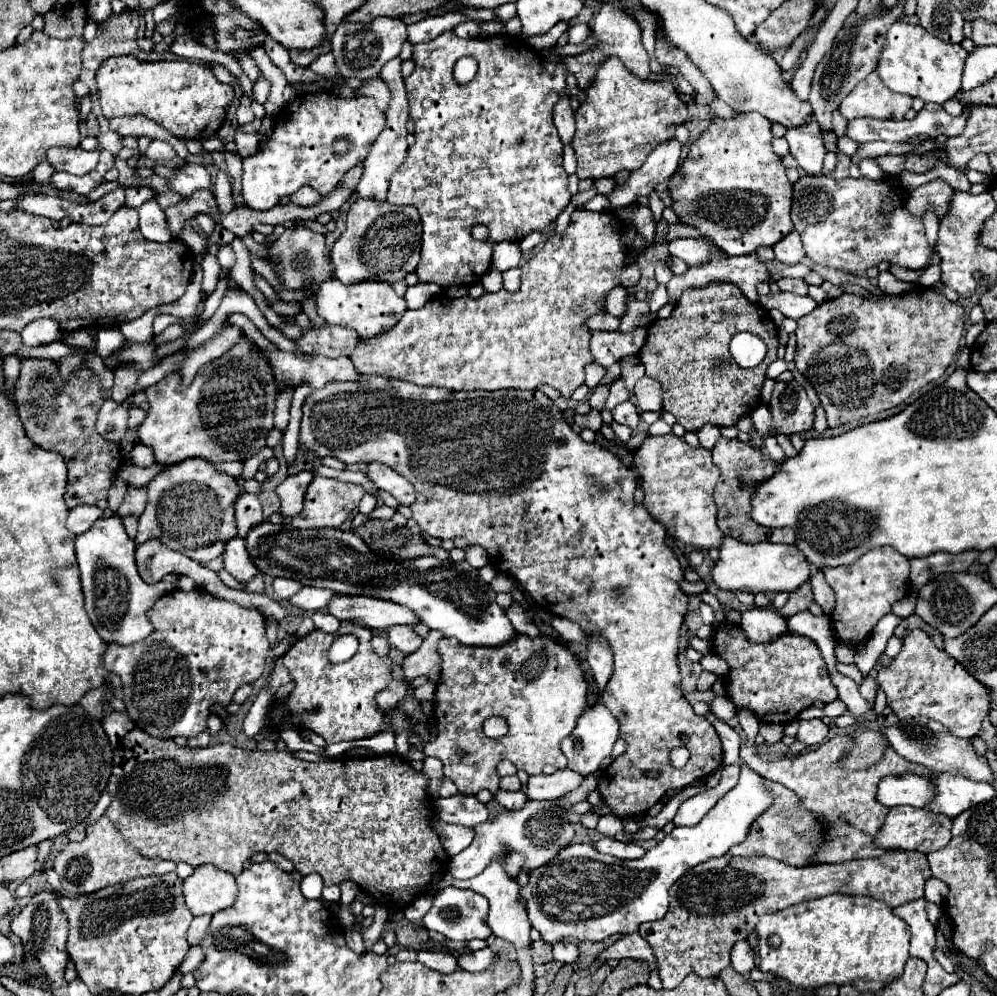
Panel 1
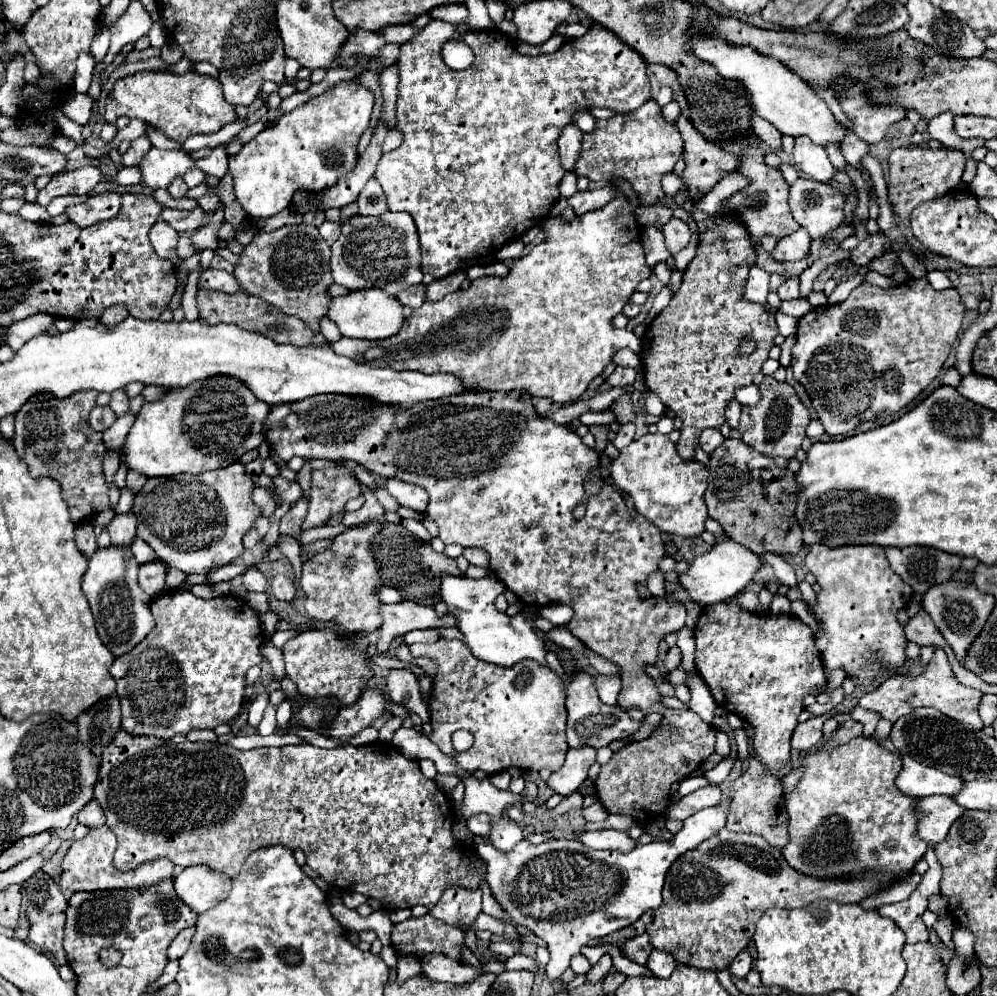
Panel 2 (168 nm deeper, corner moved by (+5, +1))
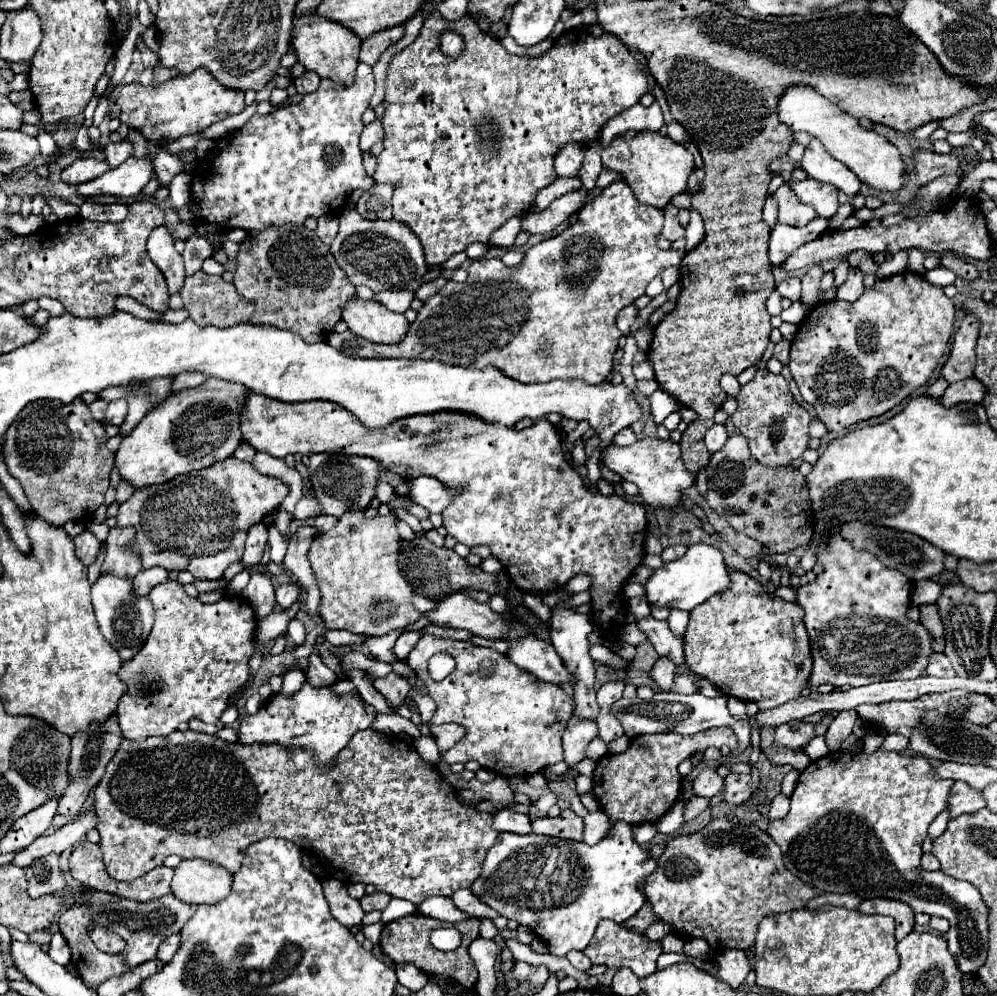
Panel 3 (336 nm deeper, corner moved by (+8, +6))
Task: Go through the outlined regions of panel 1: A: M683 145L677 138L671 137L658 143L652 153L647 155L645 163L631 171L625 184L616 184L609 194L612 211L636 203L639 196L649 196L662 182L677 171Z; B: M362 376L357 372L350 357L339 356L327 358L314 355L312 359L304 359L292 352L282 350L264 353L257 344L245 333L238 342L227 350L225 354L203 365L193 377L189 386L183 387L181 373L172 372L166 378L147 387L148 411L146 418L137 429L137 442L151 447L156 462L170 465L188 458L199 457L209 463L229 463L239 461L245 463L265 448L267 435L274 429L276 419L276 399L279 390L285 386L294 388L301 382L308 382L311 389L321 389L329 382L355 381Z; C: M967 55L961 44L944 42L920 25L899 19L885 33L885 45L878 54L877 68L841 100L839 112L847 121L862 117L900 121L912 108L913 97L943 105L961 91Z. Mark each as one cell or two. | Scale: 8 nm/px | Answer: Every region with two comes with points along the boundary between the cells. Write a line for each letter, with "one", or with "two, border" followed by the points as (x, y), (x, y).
A: one
B: two, border (265, 353), (264, 356), (271, 366), (276, 385), (279, 389)
C: two, border (874, 71), (886, 87), (912, 97)

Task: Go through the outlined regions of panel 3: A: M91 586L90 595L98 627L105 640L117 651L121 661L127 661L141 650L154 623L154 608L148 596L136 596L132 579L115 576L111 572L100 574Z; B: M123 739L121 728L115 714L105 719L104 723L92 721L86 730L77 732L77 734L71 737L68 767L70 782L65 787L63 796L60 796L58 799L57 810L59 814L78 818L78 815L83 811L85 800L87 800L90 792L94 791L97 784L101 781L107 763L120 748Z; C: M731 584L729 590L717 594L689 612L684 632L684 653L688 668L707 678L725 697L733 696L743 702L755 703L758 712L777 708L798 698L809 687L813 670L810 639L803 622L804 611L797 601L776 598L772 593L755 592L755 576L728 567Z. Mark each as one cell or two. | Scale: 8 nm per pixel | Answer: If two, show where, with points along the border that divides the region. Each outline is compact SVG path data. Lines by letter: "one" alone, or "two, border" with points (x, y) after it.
A: one
B: one
C: one

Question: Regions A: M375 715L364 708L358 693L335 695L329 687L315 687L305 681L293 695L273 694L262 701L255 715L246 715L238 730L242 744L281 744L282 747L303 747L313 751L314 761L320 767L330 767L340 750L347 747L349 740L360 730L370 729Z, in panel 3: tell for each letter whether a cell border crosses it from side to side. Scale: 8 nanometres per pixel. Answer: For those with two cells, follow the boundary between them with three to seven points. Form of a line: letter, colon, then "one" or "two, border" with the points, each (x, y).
A: one

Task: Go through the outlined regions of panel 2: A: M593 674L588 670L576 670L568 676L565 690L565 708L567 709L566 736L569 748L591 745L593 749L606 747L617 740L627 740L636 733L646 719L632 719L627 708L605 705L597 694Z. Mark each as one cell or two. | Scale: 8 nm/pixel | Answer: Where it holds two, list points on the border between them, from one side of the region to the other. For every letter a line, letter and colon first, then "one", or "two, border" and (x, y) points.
A: one

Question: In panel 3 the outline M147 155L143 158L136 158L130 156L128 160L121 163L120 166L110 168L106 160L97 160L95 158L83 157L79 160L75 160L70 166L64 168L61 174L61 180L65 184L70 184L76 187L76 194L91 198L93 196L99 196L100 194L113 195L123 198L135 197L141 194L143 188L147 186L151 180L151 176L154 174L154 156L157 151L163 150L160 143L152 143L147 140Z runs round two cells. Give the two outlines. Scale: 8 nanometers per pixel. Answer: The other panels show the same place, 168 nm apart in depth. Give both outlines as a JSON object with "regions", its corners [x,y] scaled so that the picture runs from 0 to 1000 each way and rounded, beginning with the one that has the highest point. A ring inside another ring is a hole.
{"regions":[[[[147,141],[146,146],[146,157],[130,157],[120,167],[110,169],[103,177],[76,188],[76,195],[87,199],[100,195],[129,199],[141,195],[154,175],[154,157],[157,152],[163,151],[160,144]]],[[[83,158],[64,169],[60,174],[60,179],[65,185],[78,188],[94,179],[103,177],[108,171],[110,171],[110,168],[106,161]]]]}

